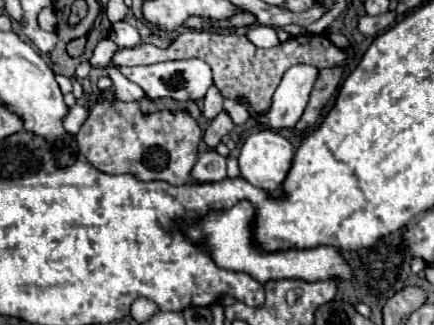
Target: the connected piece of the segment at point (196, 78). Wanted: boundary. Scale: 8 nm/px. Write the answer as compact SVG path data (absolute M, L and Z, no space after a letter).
M198 58L188 60L172 60L172 62L158 62L150 66L122 66L120 72L130 80L136 82L150 98L174 98L174 100L198 100L204 98L206 90L212 86L212 72L210 66Z

